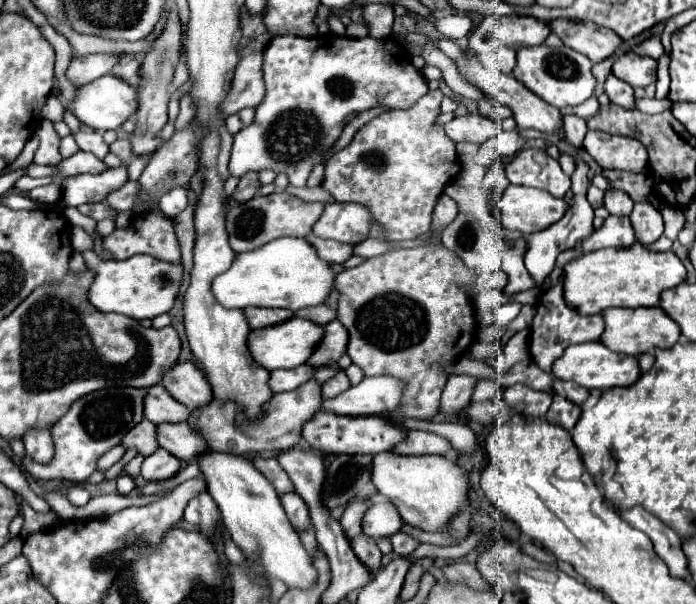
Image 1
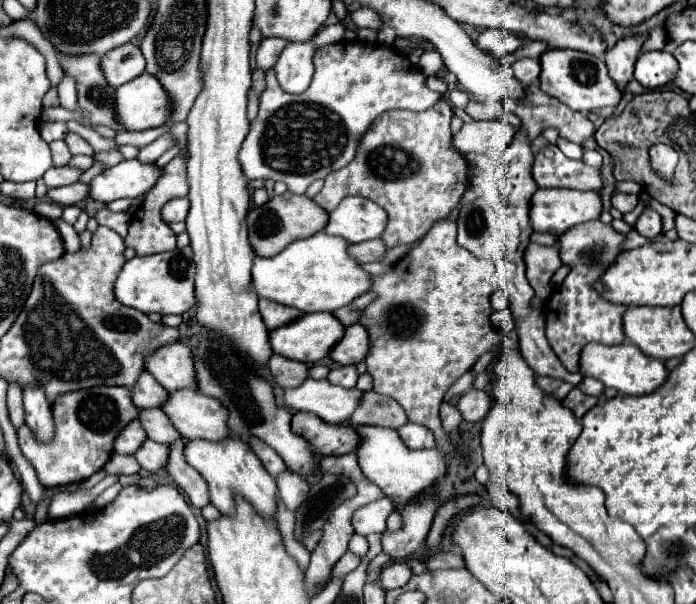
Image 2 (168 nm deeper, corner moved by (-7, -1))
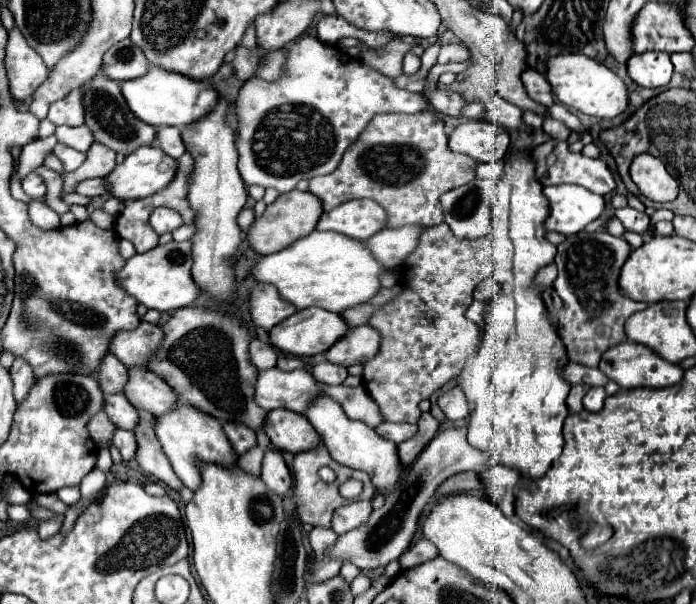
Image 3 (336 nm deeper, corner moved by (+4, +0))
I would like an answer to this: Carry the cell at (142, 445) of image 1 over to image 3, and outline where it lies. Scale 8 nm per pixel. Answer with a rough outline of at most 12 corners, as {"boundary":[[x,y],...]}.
{"boundary":[[104,412],[88,422],[94,442],[110,442],[116,426]]}

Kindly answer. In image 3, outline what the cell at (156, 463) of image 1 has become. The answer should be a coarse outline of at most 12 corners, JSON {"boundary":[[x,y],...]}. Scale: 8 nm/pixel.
{"boundary":[[118,428],[112,444],[124,460],[136,454],[136,438],[130,430]]}

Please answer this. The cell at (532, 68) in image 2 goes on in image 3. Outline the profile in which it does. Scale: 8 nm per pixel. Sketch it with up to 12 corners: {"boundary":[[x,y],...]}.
{"boundary":[[532,68],[522,72],[528,96],[542,106],[552,106],[548,82]]}

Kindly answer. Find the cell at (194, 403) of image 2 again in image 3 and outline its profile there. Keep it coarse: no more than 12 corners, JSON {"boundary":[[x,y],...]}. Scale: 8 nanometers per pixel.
{"boundary":[[128,366],[124,396],[156,416],[178,400],[158,374]]}

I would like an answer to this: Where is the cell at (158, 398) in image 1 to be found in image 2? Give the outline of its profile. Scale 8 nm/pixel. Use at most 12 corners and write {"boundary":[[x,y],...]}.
{"boundary":[[143,373],[133,387],[133,403],[139,409],[161,407],[167,391]]}

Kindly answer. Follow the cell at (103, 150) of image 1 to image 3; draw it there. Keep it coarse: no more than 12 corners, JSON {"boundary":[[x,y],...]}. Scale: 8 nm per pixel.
{"boundary":[[82,88],[54,102],[48,120],[56,126],[82,126]]}

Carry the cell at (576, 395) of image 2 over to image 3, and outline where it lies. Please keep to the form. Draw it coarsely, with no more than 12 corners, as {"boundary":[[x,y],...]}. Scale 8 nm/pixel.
{"boundary":[[576,384],[568,396],[568,408],[572,412],[582,410],[584,392],[592,386]]}

